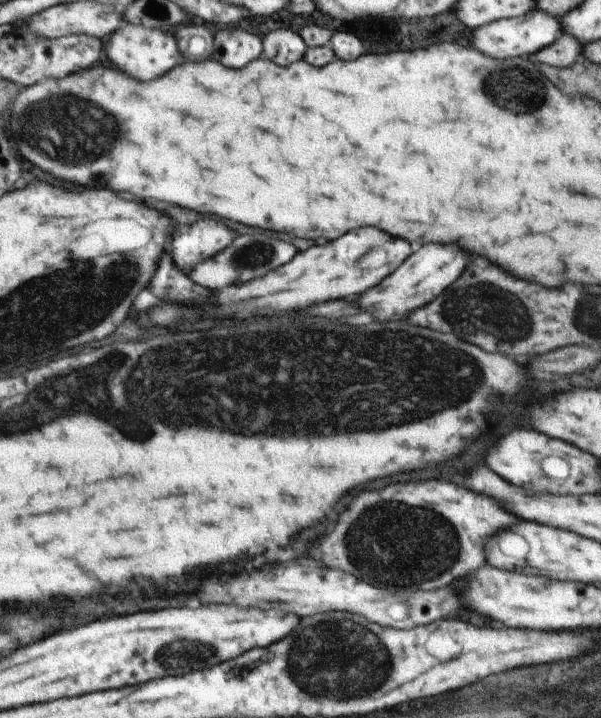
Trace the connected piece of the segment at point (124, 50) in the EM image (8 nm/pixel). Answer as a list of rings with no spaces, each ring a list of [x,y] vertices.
[[[126,22],[116,32],[107,45],[107,57],[113,62],[114,68],[122,70],[130,78],[138,80],[154,80],[168,70],[172,70],[176,64],[180,64],[186,57],[180,52],[174,32],[160,29],[149,29],[142,25],[133,25]]]

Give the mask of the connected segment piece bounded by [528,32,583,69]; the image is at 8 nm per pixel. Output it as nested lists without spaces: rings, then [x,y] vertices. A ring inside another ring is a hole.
[[[562,32],[550,46],[545,46],[540,51],[532,53],[528,59],[534,64],[542,63],[553,66],[555,69],[566,69],[567,66],[582,59],[582,52],[582,44],[572,35]]]

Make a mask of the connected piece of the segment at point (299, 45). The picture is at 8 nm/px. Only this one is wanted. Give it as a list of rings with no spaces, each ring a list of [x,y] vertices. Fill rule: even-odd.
[[[280,29],[269,31],[262,38],[263,54],[268,60],[280,64],[280,66],[290,66],[292,62],[300,60],[306,52],[307,44],[299,33],[291,29]]]

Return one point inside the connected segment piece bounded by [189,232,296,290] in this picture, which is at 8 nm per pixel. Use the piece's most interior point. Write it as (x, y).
(253, 255)

